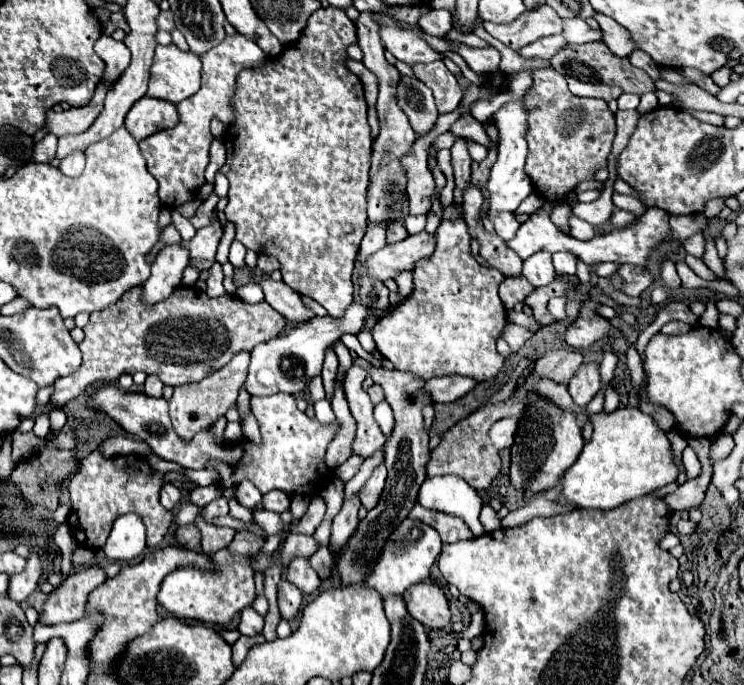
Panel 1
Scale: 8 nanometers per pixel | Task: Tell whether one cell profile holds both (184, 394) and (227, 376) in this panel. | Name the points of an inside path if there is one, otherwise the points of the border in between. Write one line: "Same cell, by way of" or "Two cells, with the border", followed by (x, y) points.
Same cell, by way of (210, 392)

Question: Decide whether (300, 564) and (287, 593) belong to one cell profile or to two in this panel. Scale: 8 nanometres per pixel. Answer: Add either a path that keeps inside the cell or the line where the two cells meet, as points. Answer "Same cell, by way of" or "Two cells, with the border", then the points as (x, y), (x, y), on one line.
Two cells, with the border (284, 579), (287, 579), (290, 583), (292, 583), (292, 585), (295, 585), (303, 593), (303, 596), (305, 598)

